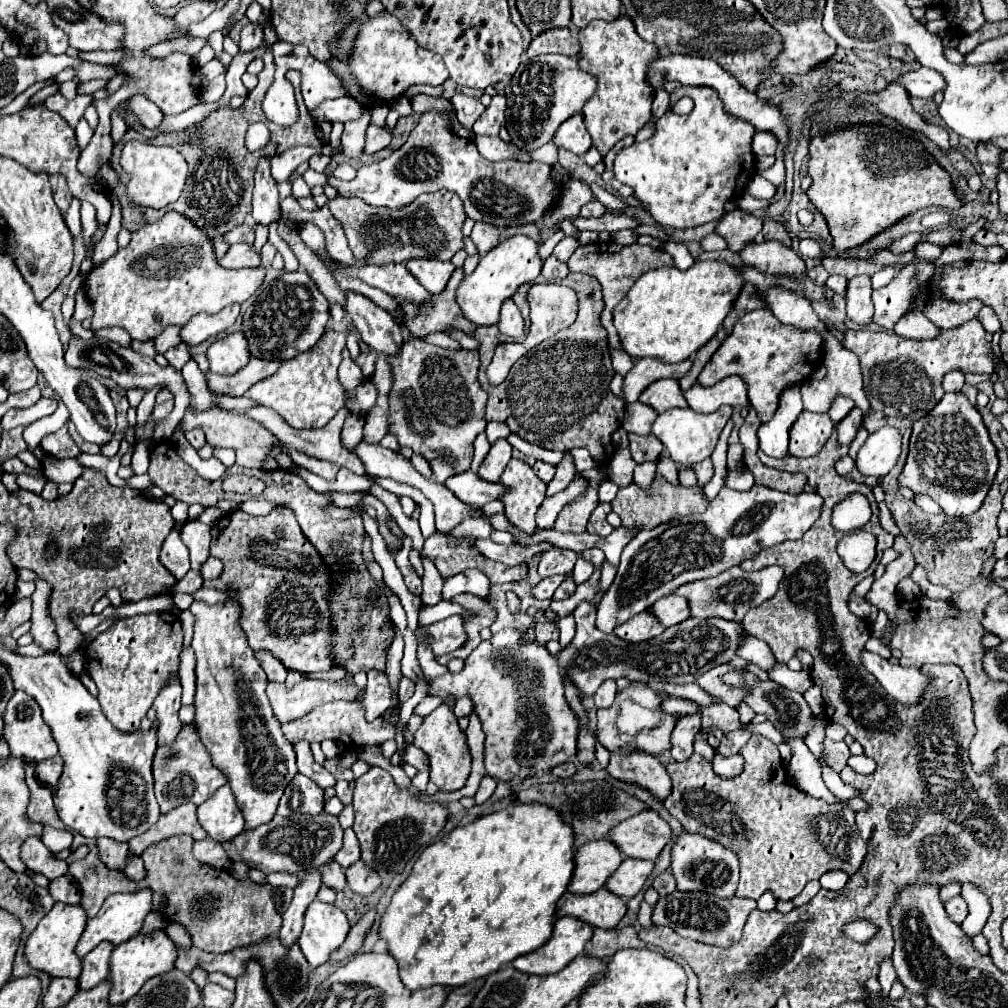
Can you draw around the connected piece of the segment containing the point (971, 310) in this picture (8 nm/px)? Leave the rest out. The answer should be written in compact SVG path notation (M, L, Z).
M934 292L930 302L928 302L928 306L926 306L926 316L930 318L930 322L940 326L942 330L948 330L948 328L956 328L956 326L972 320L982 306L984 304L980 300L950 302L950 300L940 298Z

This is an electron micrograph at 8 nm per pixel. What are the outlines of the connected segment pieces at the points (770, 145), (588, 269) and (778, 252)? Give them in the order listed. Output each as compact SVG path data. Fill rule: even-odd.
M756 132L752 138L752 152L756 156L772 156L776 152L776 138L772 132Z
M614 240L608 242L594 242L594 244L586 244L586 246L578 246L576 252L570 256L568 260L568 268L570 272L584 272L594 276L600 286L602 286L602 296L604 296L604 310L600 316L602 326L608 330L608 340L612 348L620 348L620 340L616 334L616 328L612 326L612 310L614 306L624 298L624 294L632 288L632 284L648 270L652 268L662 268L662 266L674 266L674 260L668 252L664 250L654 250L650 246L640 246L640 244L632 244L632 246L620 246ZM610 280L618 280L618 284L610 284Z
M768 240L762 244L752 242L740 252L740 258L764 274L802 276L806 272L800 256L794 254L792 248L780 244L780 240Z

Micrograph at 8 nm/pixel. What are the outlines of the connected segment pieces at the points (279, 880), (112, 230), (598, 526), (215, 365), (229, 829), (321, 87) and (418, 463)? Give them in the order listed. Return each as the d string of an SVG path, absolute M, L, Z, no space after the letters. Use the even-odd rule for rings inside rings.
M275 872L267 875L268 883L276 889L291 888L294 889L298 883L298 874L289 874L288 872Z
M118 200L112 202L112 218L108 222L108 228L102 236L102 240L94 246L94 256L92 256L92 264L98 266L102 262L106 262L108 256L112 256L116 250L118 250L118 232L120 232L120 226L122 226L122 216L120 216L120 204Z
M600 502L596 508L594 508L594 512L592 512L592 516L590 516L590 522L588 522L588 532L590 534L598 534L598 536L608 536L614 528L608 524L608 520L606 520L606 516L610 514L610 510L612 510L612 506L608 504L608 502Z
M232 332L210 344L210 348L206 350L206 358L210 364L210 372L236 374L250 362L248 342L242 332Z
M228 784L198 806L198 822L216 842L228 842L244 832L244 818Z
M274 44L272 54L276 62L276 76L284 76L288 70L300 72L300 88L308 110L325 99L334 99L338 94L344 94L340 80L320 60L316 60L308 48L294 44Z
M414 454L410 460L412 460L414 468L416 468L420 474L424 474L426 478L432 478L432 468L430 468L430 464L428 464L426 458L422 458L420 454Z

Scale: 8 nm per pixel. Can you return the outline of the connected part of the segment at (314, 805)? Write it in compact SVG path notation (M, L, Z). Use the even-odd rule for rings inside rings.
M296 774L286 786L278 806L280 816L290 814L320 814L324 810L324 790L304 774Z

